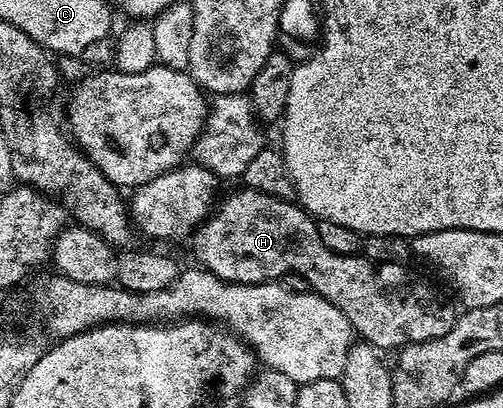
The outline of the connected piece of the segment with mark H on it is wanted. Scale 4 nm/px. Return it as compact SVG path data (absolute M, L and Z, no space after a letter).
M245 186L238 188L237 192L230 193L225 200L223 197L215 205L212 215L191 233L195 263L205 272L231 284L266 284L279 281L292 272L298 274L306 278L311 291L326 298L326 302L338 306L338 310L346 314L346 318L352 323L353 333L361 341L372 344L379 350L399 350L408 344L440 339L454 326L458 315L457 305L452 305L430 281L423 280L416 272L411 272L407 263L376 263L368 260L363 254L338 254L330 250L326 242L322 242L316 232L317 221L305 212L299 203L280 200Z

